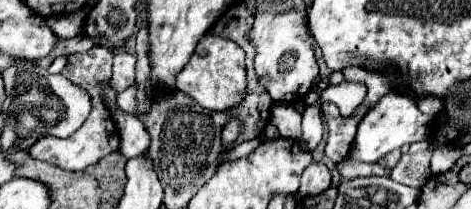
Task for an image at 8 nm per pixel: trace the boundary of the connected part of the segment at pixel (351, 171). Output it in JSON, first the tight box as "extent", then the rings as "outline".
{"extent":[336,157,390,180],"outline":[[[349,157],[338,163],[336,169],[342,178],[349,180],[360,176],[390,176],[390,169],[383,168],[378,163],[361,163]]]}

